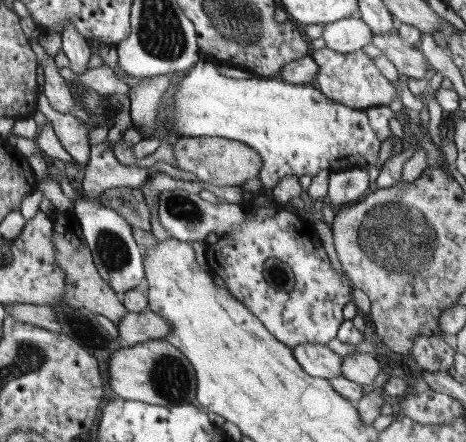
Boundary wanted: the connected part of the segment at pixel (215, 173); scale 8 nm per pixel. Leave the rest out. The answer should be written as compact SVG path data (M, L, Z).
M185 137L177 139L173 147L175 163L179 163L179 171L187 171L195 175L197 181L209 183L213 187L241 187L245 181L259 179L261 157L243 143L231 139L205 139L205 137Z

